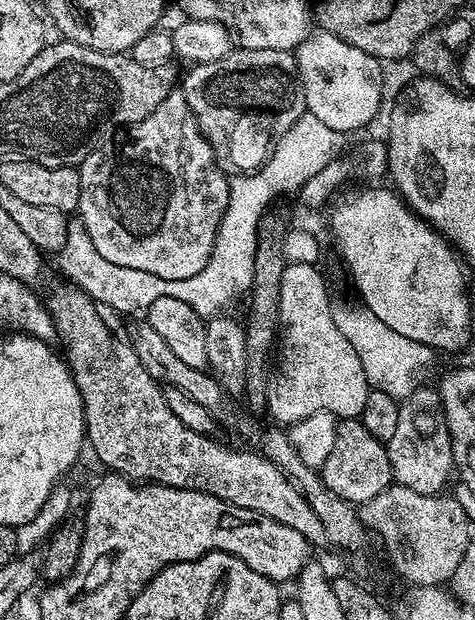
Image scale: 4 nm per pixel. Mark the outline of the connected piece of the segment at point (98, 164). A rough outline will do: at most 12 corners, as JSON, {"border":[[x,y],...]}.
{"border":[[184,91],[79,165],[99,254],[165,279],[229,206]]}

